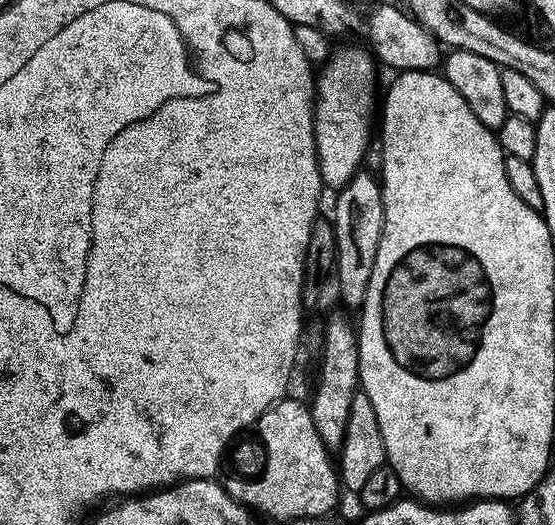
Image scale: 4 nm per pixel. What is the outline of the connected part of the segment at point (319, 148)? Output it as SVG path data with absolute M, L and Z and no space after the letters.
M342 48L335 56L333 53L316 76L314 141L323 185L331 190L340 184L340 180L334 177L334 168L346 168L341 179L348 181L363 167L362 159L370 148L370 131L376 128L374 83L378 80L379 69L375 57L362 48Z

